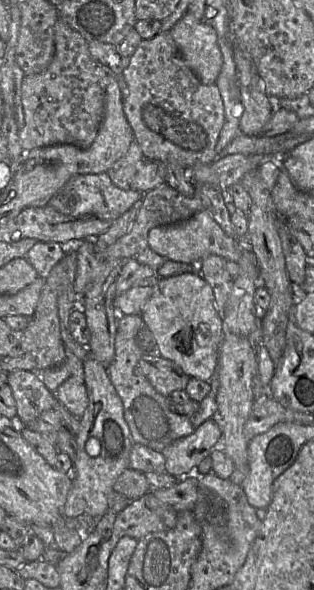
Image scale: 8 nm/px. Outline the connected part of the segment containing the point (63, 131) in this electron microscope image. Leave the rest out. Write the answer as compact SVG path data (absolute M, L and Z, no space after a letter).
M60 16L56 21L54 33L55 55L50 65L39 74L25 75L23 78L22 104L25 123L19 130L19 137L24 152L58 144L87 149L94 142L103 120L108 73L92 58L88 42Z

